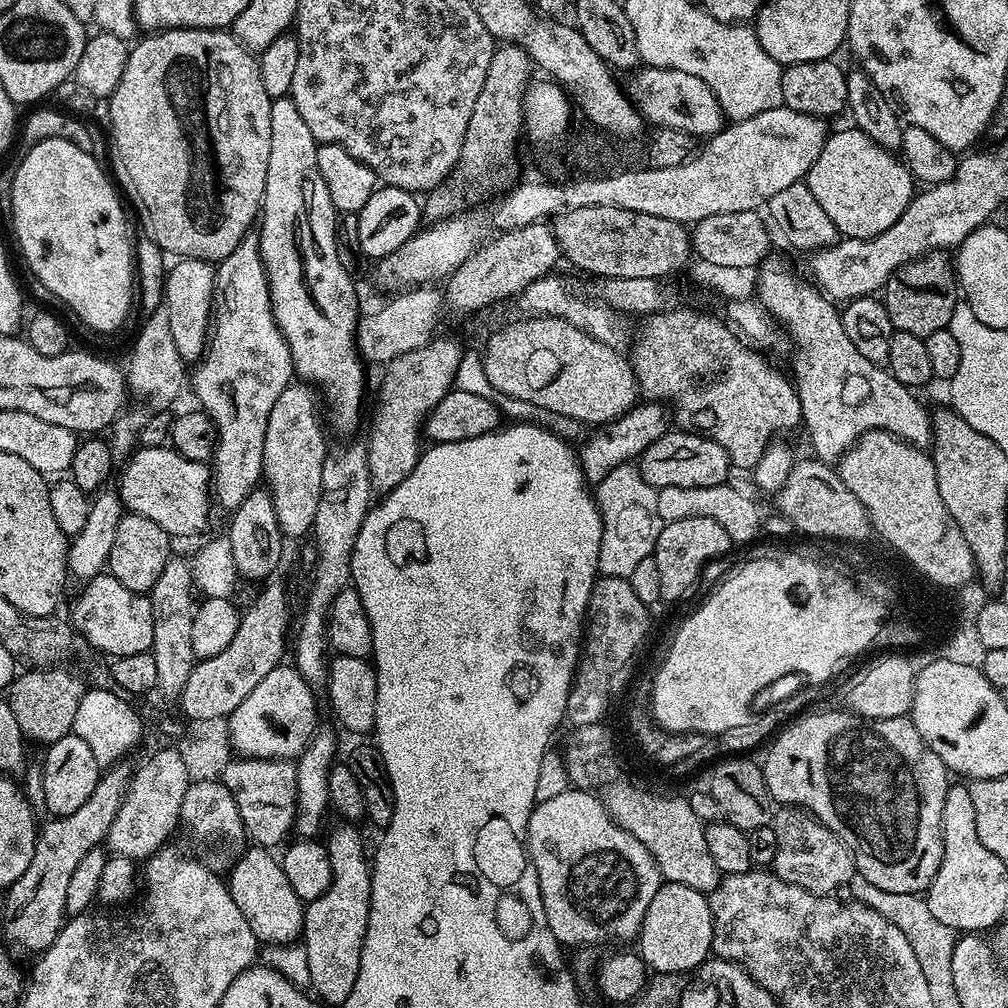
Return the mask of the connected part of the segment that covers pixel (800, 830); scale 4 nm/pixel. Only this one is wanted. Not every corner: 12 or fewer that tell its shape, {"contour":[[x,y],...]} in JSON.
{"contour":[[781,807],[771,826],[777,876],[839,893],[856,863],[809,812]]}

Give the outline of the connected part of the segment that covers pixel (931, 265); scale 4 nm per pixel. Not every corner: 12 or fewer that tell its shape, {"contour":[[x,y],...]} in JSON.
{"contour":[[949,253],[903,264],[882,299],[895,331],[947,328],[958,303]]}

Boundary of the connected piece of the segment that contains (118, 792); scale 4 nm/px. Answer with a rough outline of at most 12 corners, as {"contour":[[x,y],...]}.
{"contour":[[109,767],[74,814],[39,829],[6,890],[9,945],[42,954],[78,862],[105,843],[130,772]]}

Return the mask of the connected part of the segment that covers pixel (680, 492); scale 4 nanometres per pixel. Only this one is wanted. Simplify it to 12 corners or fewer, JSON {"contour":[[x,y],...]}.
{"contour":[[718,486],[656,489],[661,521],[714,518],[733,545],[751,545],[762,511]]}

